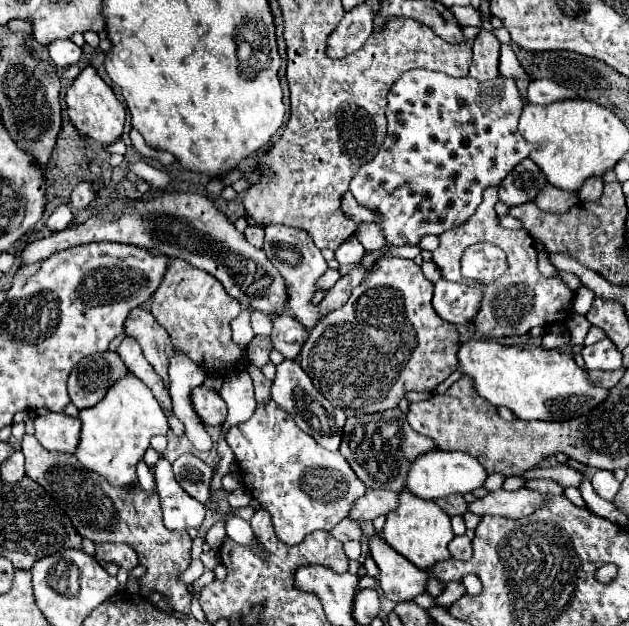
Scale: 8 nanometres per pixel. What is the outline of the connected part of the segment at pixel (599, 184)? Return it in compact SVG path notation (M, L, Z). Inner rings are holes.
M593 179L593 181L585 183L585 189L579 193L579 197L581 197L581 201L599 201L601 193L603 193L603 181Z

